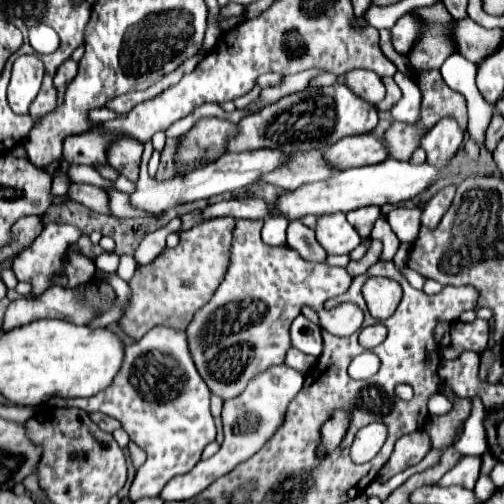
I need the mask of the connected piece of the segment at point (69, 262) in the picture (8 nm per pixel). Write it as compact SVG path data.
M68 252L66 256L66 272L62 276L56 278L56 284L64 286L64 288L76 288L80 282L88 284L94 276L94 262L88 260L86 256Z

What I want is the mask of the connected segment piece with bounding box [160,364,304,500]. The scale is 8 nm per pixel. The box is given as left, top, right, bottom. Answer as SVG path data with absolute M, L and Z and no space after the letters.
M282 364L270 366L268 370L254 376L242 394L238 394L232 400L226 400L224 408L222 408L224 442L222 442L220 450L212 458L200 460L190 472L174 476L164 486L164 490L160 494L162 500L190 500L190 498L198 496L202 490L206 490L214 480L228 474L234 466L252 458L260 450L260 446L264 446L274 436L278 426L284 422L284 414L286 414L290 400L300 392L300 386L304 382L302 378L304 376L300 372L296 372L288 366L282 366Z

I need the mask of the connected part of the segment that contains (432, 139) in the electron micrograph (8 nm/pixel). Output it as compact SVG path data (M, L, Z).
M442 118L424 138L420 138L420 148L426 150L426 162L436 168L446 168L448 162L456 156L464 132L452 118Z

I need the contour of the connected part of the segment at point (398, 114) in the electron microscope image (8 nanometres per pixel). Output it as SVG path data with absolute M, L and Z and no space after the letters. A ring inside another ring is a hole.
M400 72L394 76L394 82L400 86L402 98L392 106L392 110L390 110L392 118L398 122L406 122L406 124L418 124L420 100L422 100L418 84Z

